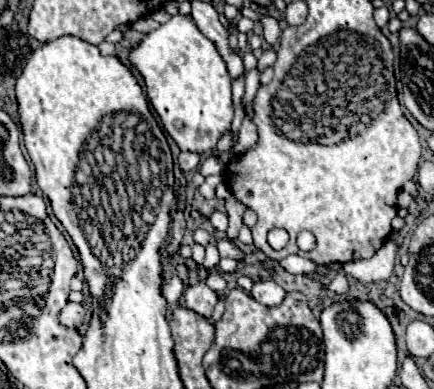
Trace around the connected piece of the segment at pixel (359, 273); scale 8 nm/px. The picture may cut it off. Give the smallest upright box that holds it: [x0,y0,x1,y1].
[344,240,398,282]

